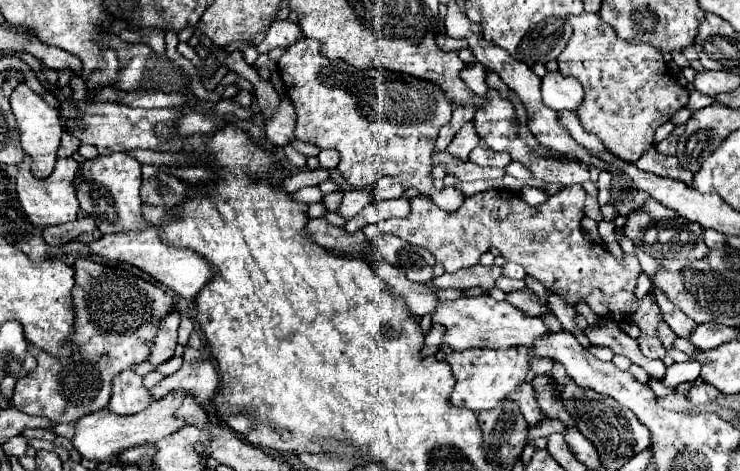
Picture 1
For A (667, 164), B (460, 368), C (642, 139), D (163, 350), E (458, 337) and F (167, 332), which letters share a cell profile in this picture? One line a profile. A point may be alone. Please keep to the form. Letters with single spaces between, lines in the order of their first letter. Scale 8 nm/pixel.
A
B
C
D F
E

